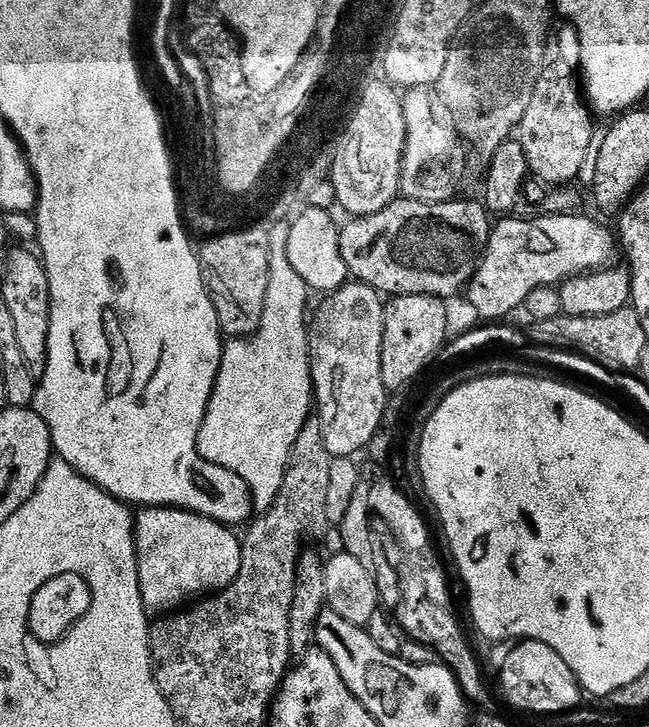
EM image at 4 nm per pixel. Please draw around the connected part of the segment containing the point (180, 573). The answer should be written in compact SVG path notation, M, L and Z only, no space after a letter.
M148 506L137 511L134 516L134 531L136 534L136 559L140 562L138 578L140 593L145 609L149 613L172 614L201 598L207 598L217 592L229 588L234 578L238 576L242 562L242 540L235 536L233 529L226 524L219 524L200 516L196 512L188 512L184 508L167 506Z

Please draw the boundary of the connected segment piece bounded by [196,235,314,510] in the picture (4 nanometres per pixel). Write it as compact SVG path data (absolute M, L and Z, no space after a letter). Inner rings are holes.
M283 235L271 237L268 303L260 318L260 326L251 336L232 338L224 344L224 352L220 355L220 369L217 370L196 439L196 449L205 460L222 468L234 469L237 475L246 478L248 491L255 507L260 510L267 510L276 501L284 473L292 459L294 442L304 425L309 423L310 413L314 408L310 328L306 323L306 316L304 320L304 307L308 304L310 289L302 282L302 278L298 278L298 274L294 274L284 242Z

